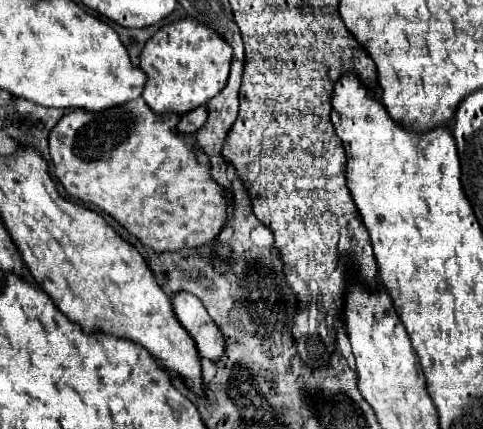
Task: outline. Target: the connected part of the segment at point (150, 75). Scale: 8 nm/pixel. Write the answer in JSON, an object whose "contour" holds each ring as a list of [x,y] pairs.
{"contour":[[[180,18],[162,26],[142,48],[140,68],[146,74],[142,98],[158,114],[184,114],[214,98],[226,84],[232,62],[232,48],[212,28],[194,20]]]}

